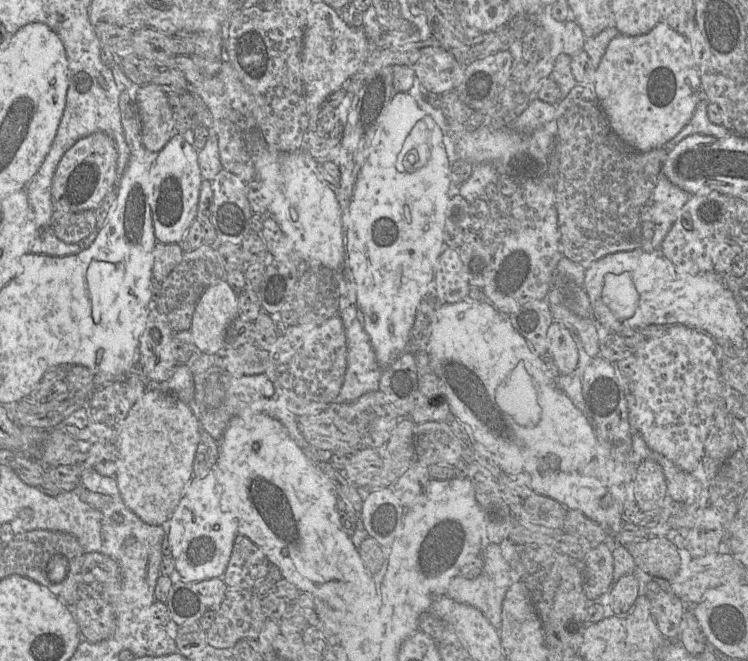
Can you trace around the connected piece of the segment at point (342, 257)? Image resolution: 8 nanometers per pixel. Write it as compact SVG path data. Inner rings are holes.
M266 146L256 147L255 169L258 178L268 188L268 214L278 223L301 258L339 271L346 263L344 209L336 193L318 177L317 164L303 149L279 155Z

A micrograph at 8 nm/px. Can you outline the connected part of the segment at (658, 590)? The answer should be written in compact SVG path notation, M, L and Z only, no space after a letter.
M651 577L646 585L646 596L650 602L652 616L662 635L677 641L686 606L671 591L669 580Z

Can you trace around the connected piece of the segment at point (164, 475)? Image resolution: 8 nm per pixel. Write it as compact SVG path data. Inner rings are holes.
M148 389L129 410L114 442L117 451L115 478L125 505L142 521L162 525L169 520L192 480L199 439L200 424L190 405L166 390Z

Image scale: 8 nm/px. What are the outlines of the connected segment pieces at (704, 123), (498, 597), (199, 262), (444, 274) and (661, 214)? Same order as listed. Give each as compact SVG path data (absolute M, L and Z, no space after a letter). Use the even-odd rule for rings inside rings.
M702 96L689 122L674 138L658 149L671 152L679 142L691 134L714 137L725 137L729 134L732 134L723 125L715 125L709 120L707 115L708 103L709 102Z
M490 543L483 549L481 556L484 560L483 573L475 579L467 579L461 575L454 577L447 588L446 595L457 602L468 604L482 611L500 634L503 601L507 590L516 579L514 579L510 564L502 555L499 544Z
M202 244L195 250L184 252L181 261L160 283L159 295L152 308L160 312L173 332L189 331L195 306L201 295L209 286L223 280L225 275L215 248Z
M448 247L441 254L434 283L444 303L457 303L467 298L471 287L458 249Z
M661 175L651 195L654 236L651 247L658 249L691 195Z

